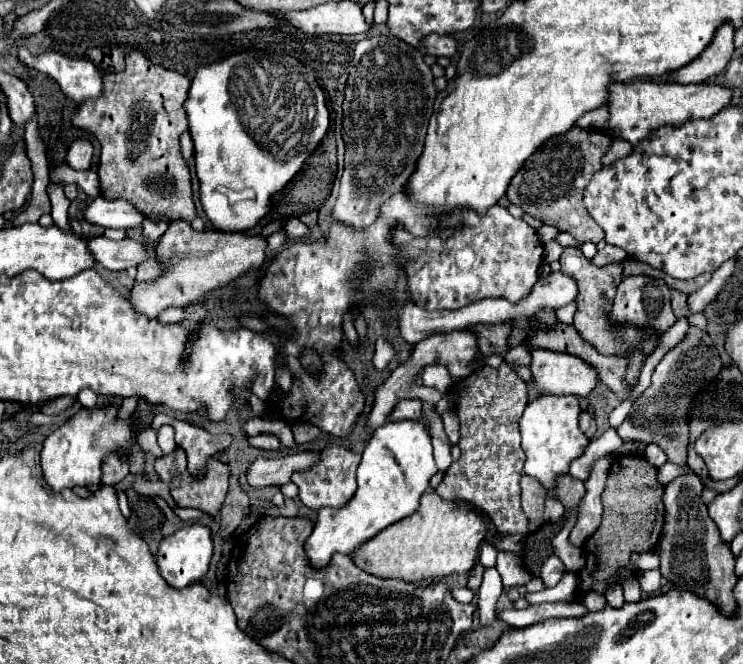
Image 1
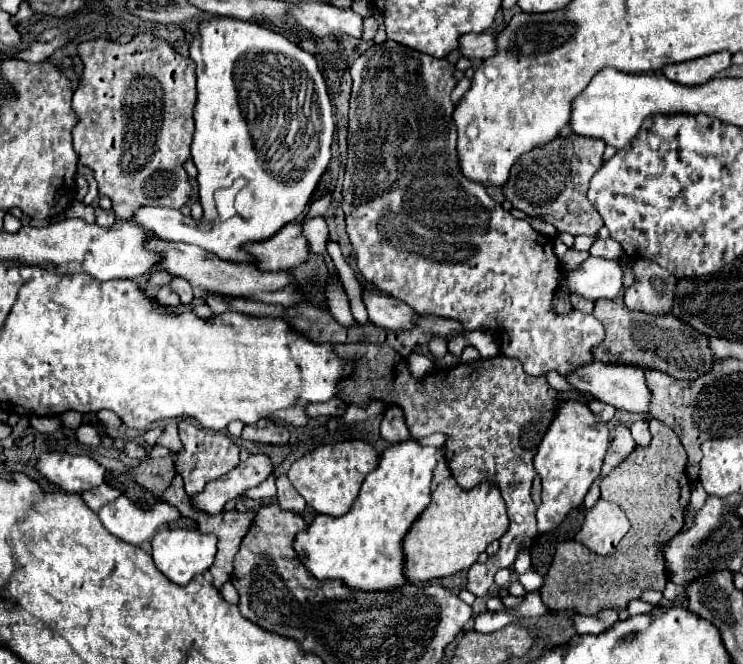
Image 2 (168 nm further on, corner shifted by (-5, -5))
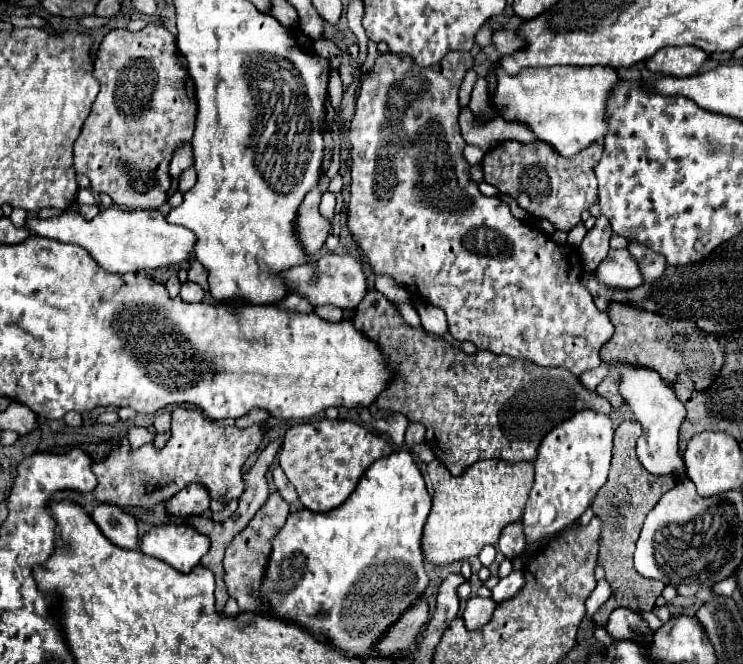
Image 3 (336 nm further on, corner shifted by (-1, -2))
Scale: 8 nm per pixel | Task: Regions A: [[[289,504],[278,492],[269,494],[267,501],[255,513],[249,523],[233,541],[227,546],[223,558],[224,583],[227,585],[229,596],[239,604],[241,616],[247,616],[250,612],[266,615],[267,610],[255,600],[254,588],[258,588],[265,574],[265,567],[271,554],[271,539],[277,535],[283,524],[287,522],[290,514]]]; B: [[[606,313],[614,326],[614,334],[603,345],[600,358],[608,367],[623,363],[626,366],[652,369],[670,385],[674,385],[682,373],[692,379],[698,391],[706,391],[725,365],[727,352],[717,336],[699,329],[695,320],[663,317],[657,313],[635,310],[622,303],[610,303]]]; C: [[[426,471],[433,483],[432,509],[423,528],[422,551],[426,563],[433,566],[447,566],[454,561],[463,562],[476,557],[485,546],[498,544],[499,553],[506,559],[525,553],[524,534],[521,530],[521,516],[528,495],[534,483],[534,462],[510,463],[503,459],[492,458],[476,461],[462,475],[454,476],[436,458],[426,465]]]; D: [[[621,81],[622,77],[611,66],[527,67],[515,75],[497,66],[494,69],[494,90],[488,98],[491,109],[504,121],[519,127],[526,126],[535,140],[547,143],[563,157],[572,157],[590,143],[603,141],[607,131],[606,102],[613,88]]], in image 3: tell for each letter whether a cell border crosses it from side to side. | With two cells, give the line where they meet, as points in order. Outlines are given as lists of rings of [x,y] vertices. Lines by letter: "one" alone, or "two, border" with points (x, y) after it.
A: one
B: one
C: two, border (519, 521), (509, 522), (502, 529), (497, 539), (498, 543)
D: one

